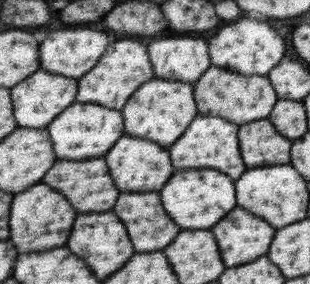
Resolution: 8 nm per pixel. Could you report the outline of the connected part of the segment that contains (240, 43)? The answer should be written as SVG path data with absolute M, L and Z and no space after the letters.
M242 19L234 25L228 25L218 31L216 37L210 41L210 57L214 65L222 69L234 69L234 72L246 75L269 75L269 73L282 61L286 55L286 39L268 23Z

